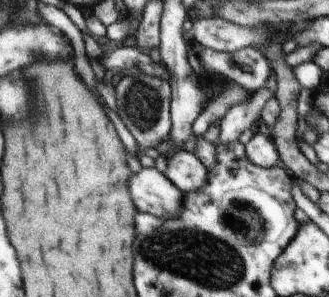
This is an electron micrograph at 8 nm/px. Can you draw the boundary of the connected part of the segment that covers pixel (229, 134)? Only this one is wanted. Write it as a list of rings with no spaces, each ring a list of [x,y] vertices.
[[[265,86],[258,88],[247,103],[238,103],[231,106],[225,116],[218,123],[217,142],[222,145],[230,144],[237,140],[238,135],[260,117],[262,105],[272,97],[274,93]]]

